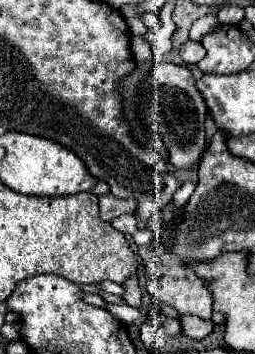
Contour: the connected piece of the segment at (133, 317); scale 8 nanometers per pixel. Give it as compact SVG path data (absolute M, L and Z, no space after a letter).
M107 303L107 311L117 317L121 323L125 325L137 325L139 321L143 323L147 319L147 315L141 315L139 309L133 309L129 305L113 305L113 303Z

